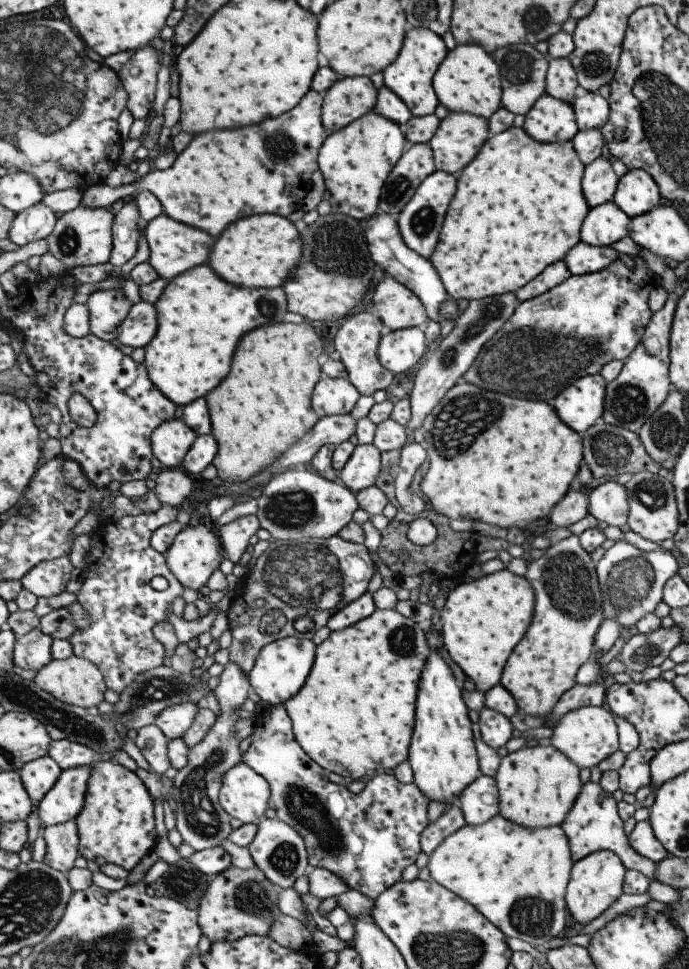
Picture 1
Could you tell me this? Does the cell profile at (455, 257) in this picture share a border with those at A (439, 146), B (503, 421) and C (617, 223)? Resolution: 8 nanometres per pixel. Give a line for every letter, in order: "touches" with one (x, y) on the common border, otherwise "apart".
A: touches (473, 156)
B: apart
C: touches (580, 225)

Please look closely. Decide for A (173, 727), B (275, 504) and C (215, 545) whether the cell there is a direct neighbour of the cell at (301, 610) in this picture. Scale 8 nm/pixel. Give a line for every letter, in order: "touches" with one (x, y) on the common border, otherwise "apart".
A: apart
B: touches (305, 540)
C: apart

